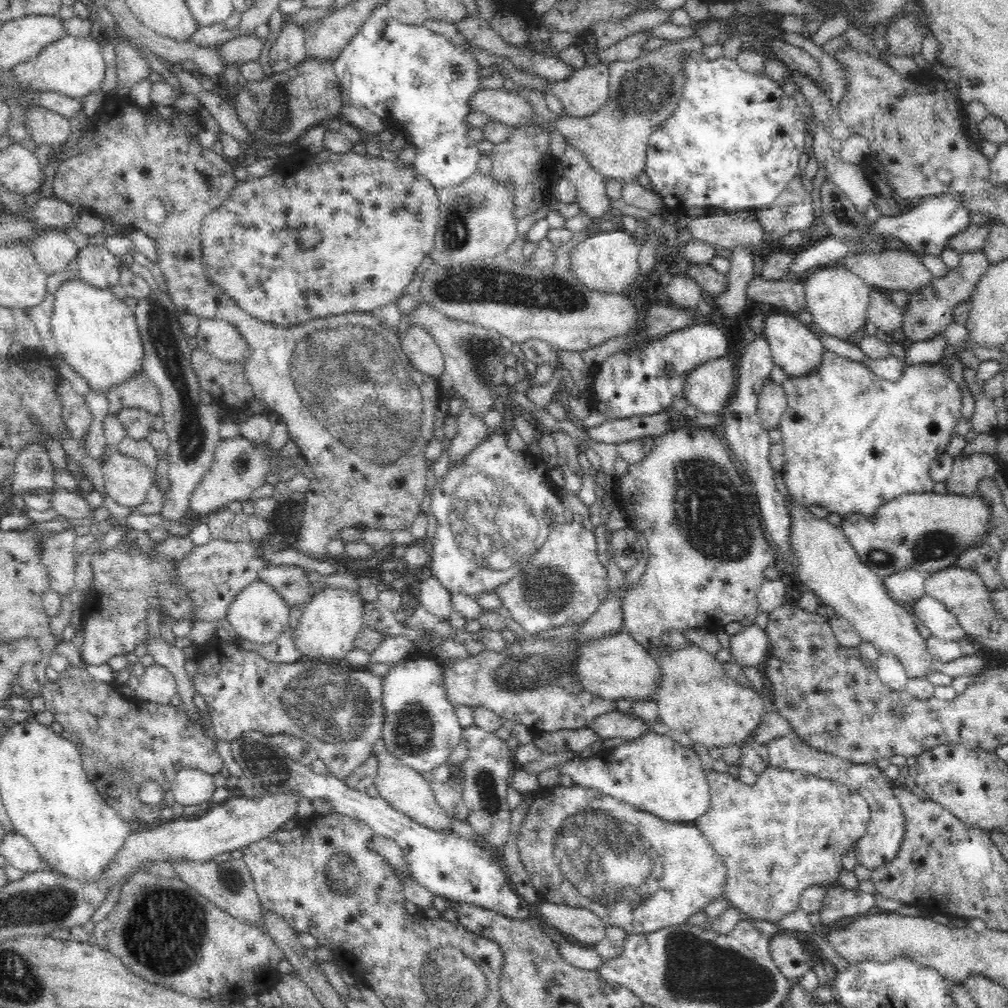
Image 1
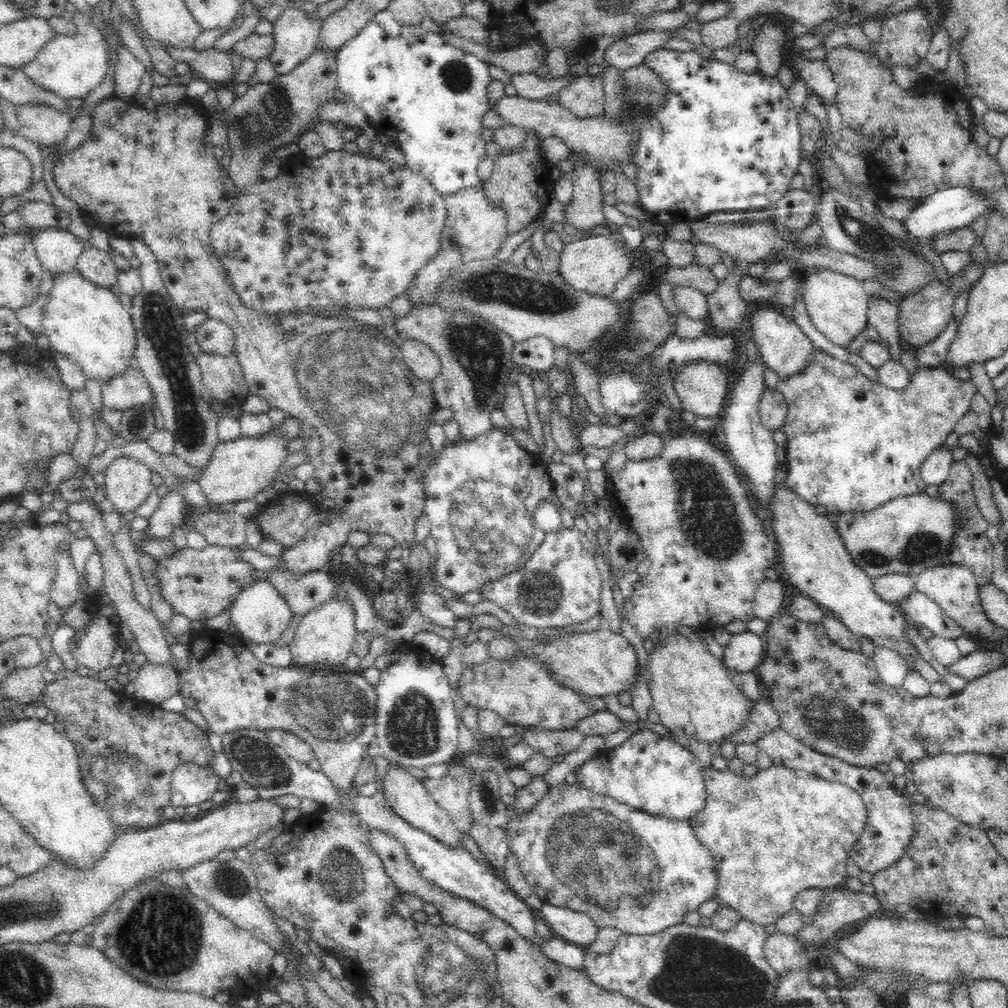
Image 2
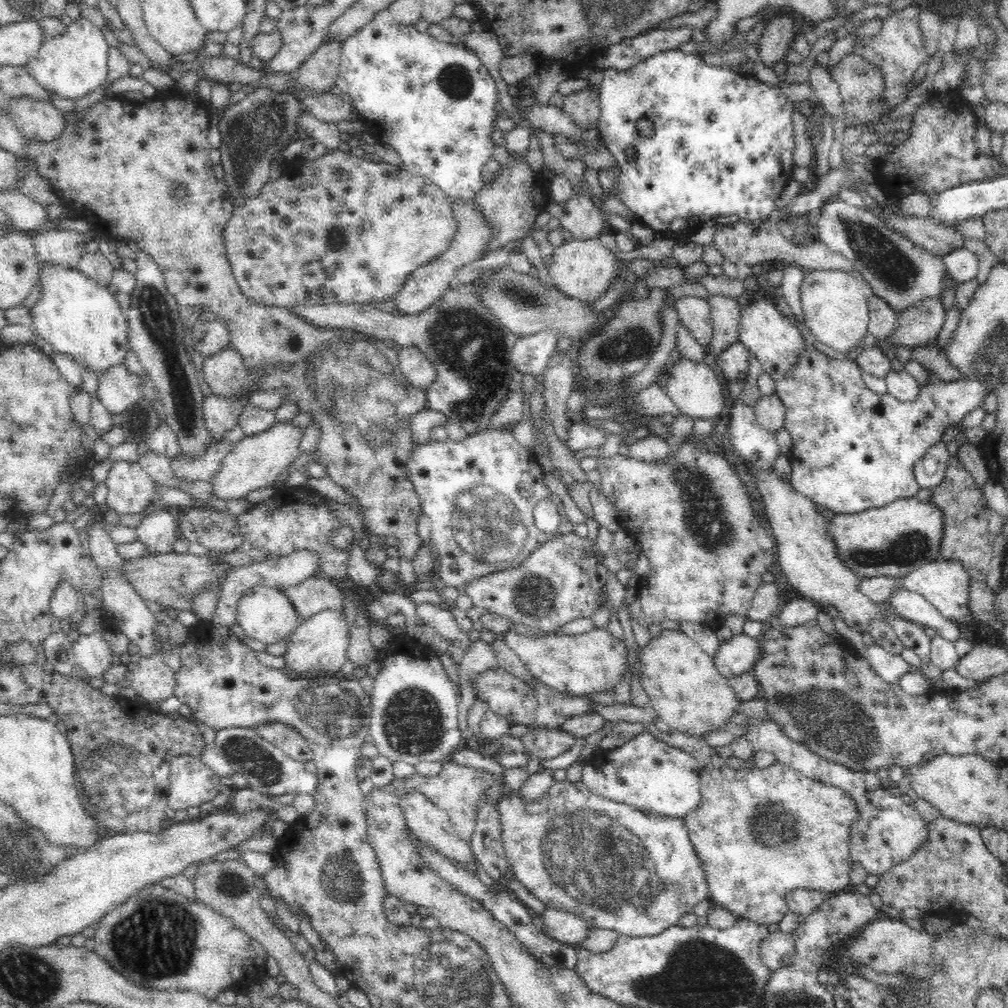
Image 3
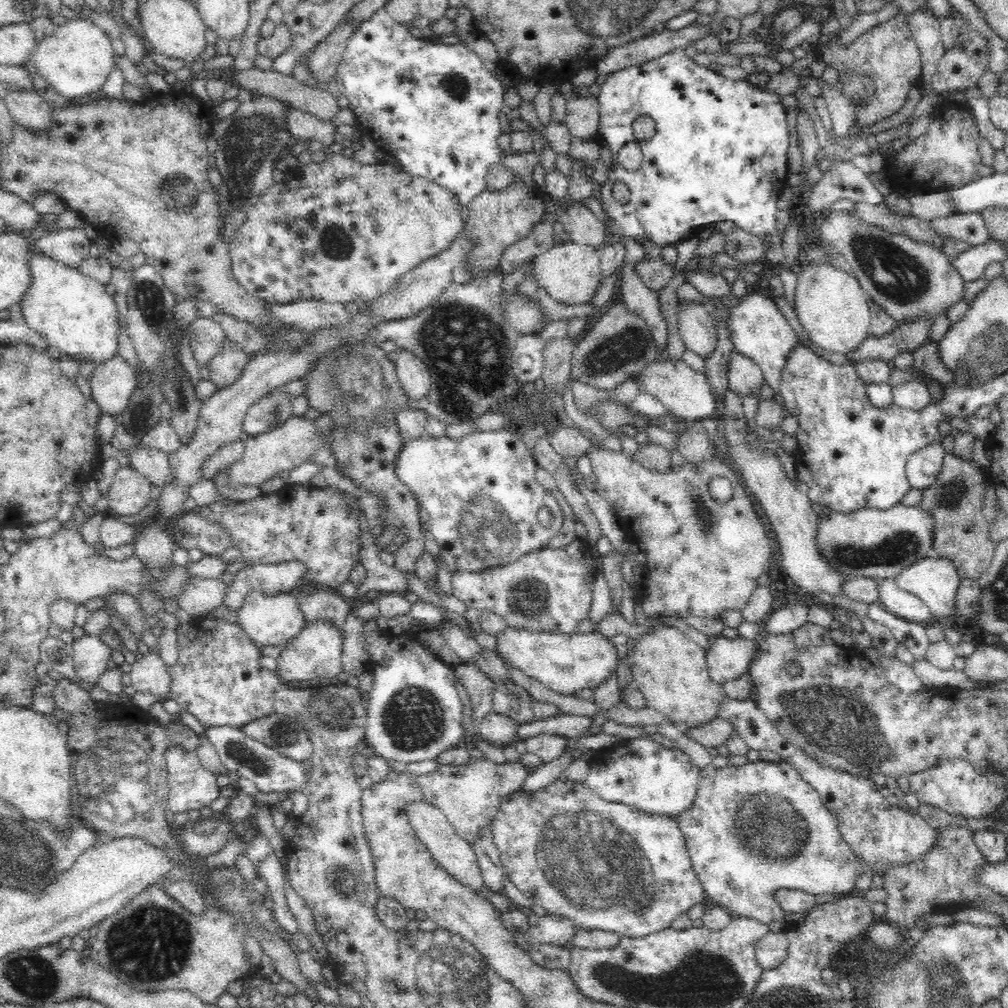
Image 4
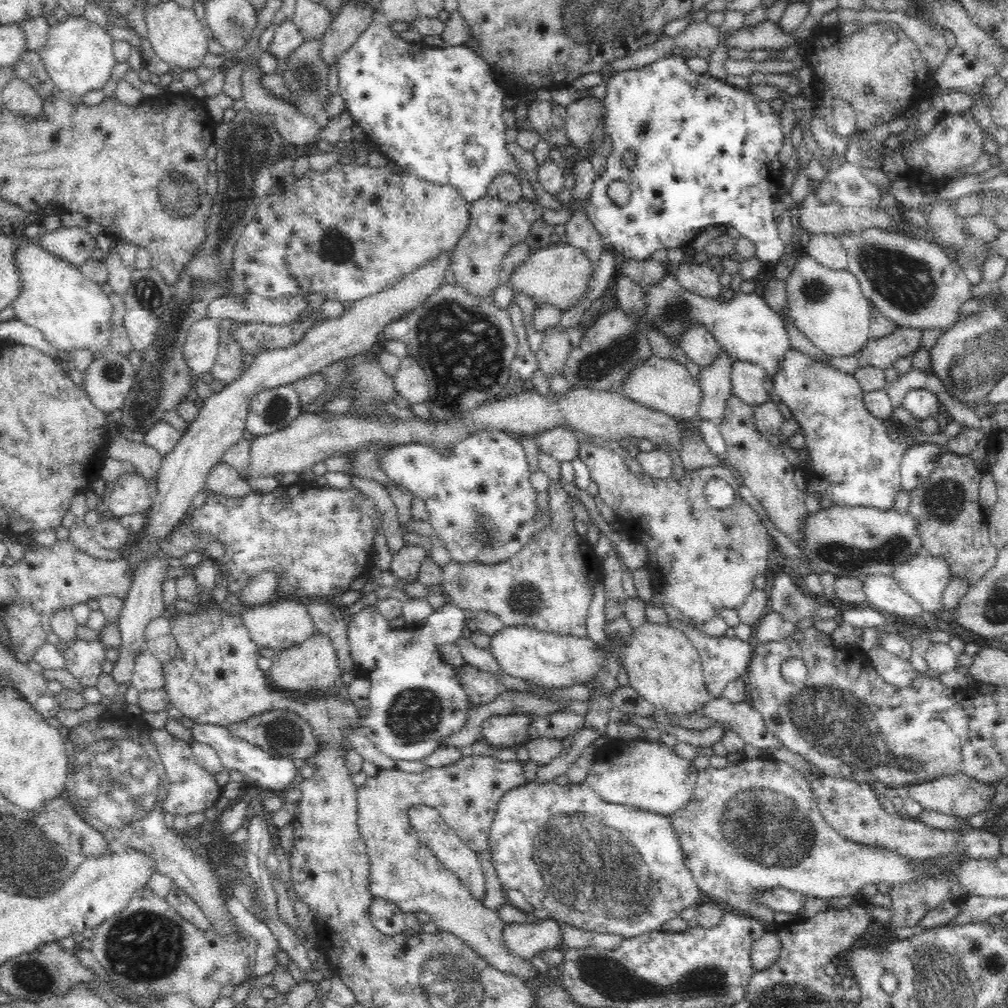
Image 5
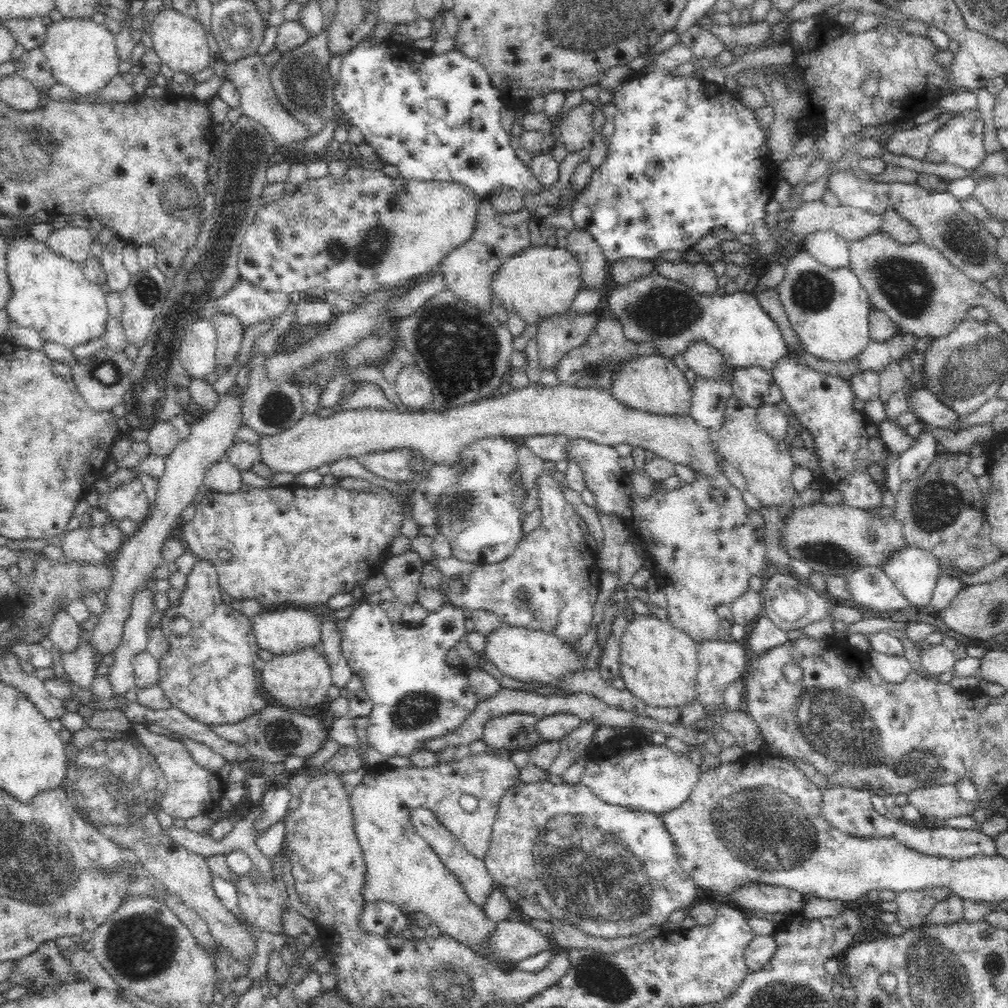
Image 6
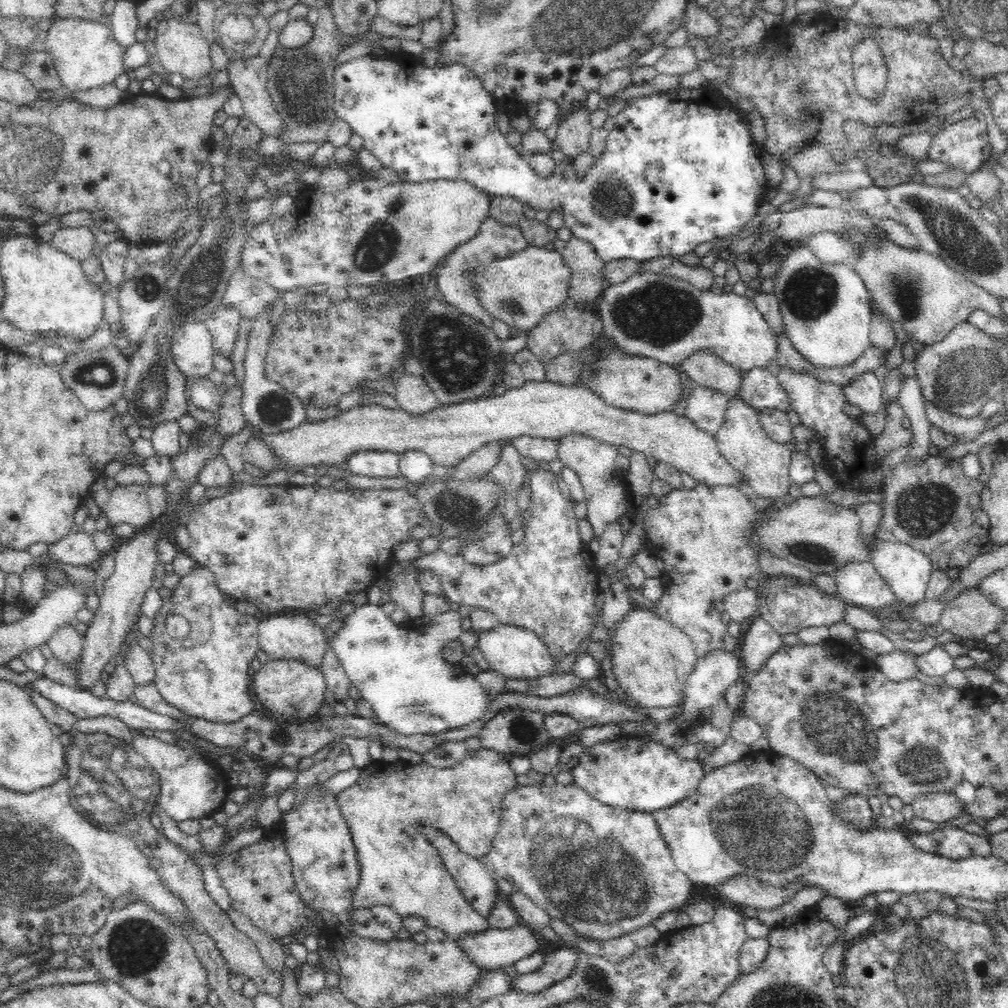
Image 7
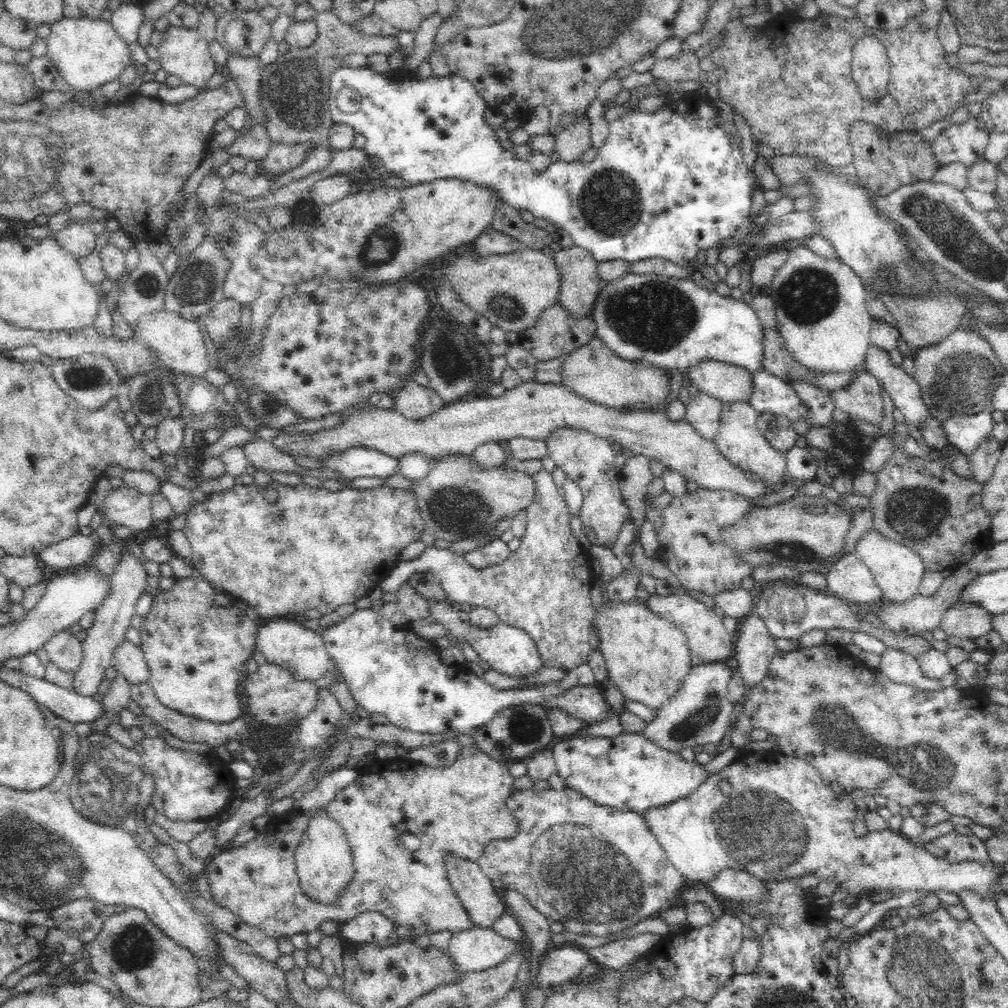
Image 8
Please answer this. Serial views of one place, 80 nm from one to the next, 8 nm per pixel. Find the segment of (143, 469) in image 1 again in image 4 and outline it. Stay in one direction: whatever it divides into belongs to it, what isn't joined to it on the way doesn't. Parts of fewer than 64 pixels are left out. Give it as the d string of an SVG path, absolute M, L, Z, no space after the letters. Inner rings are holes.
M120 466L109 488L107 514L132 515L156 495L156 487L131 466Z

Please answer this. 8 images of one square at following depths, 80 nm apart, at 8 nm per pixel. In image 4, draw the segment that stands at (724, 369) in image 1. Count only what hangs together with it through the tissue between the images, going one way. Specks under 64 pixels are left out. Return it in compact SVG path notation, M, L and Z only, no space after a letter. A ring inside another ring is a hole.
M656 358L635 374L639 382L639 392L652 394L658 402L666 407L669 413L688 422L713 419L718 408L715 393L711 392L706 372L694 371L682 359L666 359L661 361Z

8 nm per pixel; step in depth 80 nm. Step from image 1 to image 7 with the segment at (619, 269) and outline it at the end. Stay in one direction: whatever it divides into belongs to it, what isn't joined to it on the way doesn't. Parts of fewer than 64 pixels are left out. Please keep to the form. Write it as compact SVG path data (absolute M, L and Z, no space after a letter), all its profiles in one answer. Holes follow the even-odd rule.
M528 246L474 271L480 303L494 320L501 320L509 329L529 331L544 315L569 304L573 271L556 249L548 251L545 247Z

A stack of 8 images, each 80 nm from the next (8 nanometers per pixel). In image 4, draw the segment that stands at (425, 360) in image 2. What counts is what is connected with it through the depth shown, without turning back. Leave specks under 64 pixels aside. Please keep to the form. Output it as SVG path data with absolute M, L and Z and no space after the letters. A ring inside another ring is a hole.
M401 349L395 361L395 367L397 380L404 388L404 392L411 396L412 401L420 401L428 394L432 374L419 356L416 356L414 352Z

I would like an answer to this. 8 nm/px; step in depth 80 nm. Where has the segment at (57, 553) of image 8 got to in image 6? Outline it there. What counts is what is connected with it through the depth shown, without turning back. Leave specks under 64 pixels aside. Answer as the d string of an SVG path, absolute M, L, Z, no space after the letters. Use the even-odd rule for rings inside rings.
M85 526L63 533L60 549L66 560L100 564L108 558L106 552L94 545L90 531Z

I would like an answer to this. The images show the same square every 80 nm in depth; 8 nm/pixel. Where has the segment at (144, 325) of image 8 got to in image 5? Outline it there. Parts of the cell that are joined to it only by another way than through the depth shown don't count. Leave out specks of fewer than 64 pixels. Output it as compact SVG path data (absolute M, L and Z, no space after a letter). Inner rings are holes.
M206 318L193 322L183 344L183 357L188 368L198 377L210 373L220 344L218 321Z

